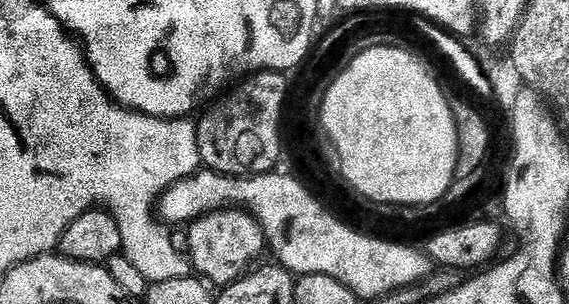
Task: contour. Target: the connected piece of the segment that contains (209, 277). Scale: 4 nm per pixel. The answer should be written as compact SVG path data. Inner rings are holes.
M230 208L205 215L189 223L188 230L190 230L188 261L191 267L207 283L215 282L218 288L225 288L241 279L258 262L256 260L261 256L262 250L264 254L267 249L266 235L253 217L249 213L237 212Z

